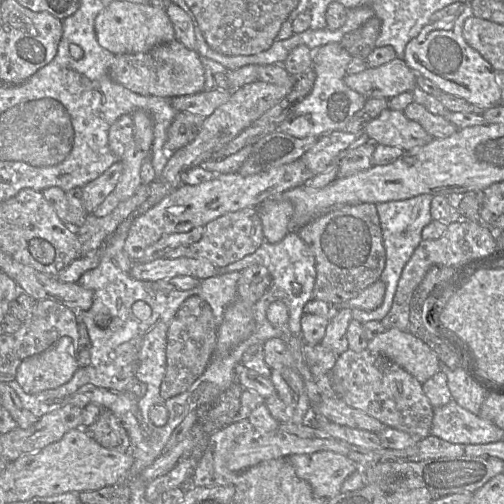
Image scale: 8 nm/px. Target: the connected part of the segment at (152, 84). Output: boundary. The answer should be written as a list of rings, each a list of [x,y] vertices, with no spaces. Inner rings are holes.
[[[177,39],[157,45],[147,52],[115,55],[109,76],[115,83],[136,94],[163,98],[195,95],[204,91],[205,85],[205,70],[200,55]]]

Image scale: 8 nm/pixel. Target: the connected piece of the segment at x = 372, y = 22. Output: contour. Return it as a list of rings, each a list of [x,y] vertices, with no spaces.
[[[371,17],[362,26],[345,34],[340,41],[352,57],[361,59],[367,56],[376,48],[375,42],[381,30],[381,21],[378,17]]]

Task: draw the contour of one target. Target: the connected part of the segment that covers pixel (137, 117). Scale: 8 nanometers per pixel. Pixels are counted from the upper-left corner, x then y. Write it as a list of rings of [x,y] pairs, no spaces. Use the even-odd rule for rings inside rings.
[[[142,110],[126,114],[118,118],[108,132],[108,144],[111,152],[123,166],[123,172],[114,191],[93,212],[95,217],[105,217],[121,202],[129,199],[142,185],[141,168],[143,162],[150,157],[154,140],[153,122],[148,113]]]

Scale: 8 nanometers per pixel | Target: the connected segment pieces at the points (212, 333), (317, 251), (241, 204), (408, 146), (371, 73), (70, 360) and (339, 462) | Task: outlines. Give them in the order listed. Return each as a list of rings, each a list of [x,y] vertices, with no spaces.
[[[194,295],[182,303],[167,335],[167,371],[160,387],[164,399],[185,392],[202,375],[213,357],[217,330],[211,307],[206,301]]]
[[[376,204],[334,207],[295,230],[315,258],[314,299],[340,305],[379,280],[385,267],[386,251]]]
[[[297,159],[260,174],[250,176],[242,176],[238,172],[217,174],[212,180],[198,185],[182,183],[160,203],[133,221],[124,250],[132,261],[136,261],[150,245],[165,235],[189,232],[229,212],[257,207],[266,199],[278,197],[284,191],[307,185],[314,176],[303,161]]]
[[[386,108],[364,127],[370,142],[409,151],[428,144],[433,137],[403,111]]]
[[[397,57],[376,68],[367,67],[360,73],[346,74],[344,82],[367,100],[391,99],[403,92],[411,92],[417,86],[417,75],[404,59]]]
[[[64,336],[44,352],[24,359],[16,380],[26,393],[35,394],[65,384],[78,368],[73,340]]]
[[[332,451],[294,454],[287,458],[297,476],[308,482],[314,495],[321,498],[341,493],[344,480],[359,469],[355,462]]]

